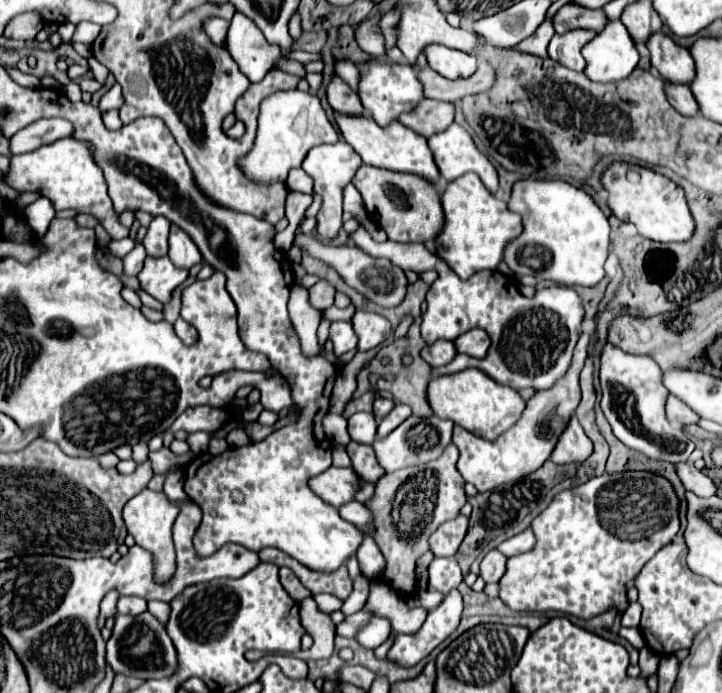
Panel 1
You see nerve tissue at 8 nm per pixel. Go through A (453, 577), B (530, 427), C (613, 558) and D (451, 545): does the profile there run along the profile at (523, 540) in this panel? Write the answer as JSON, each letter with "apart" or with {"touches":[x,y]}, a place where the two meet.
{"A":"apart","B":"apart","C":{"touches":[531,548]},"D":"apart"}

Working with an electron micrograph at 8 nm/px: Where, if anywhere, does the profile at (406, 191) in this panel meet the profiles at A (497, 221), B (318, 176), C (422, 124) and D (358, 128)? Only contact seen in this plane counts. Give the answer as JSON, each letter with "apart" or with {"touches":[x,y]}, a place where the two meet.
{"A":{"touches":[442,212]},"B":{"touches":[355,172]},"C":"apart","D":{"touches":[402,172]}}

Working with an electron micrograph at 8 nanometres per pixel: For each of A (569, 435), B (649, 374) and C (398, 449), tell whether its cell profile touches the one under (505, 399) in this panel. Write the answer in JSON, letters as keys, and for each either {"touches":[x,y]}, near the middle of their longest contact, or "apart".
{"A":"apart","B":"apart","C":{"touches":[444,418]}}

